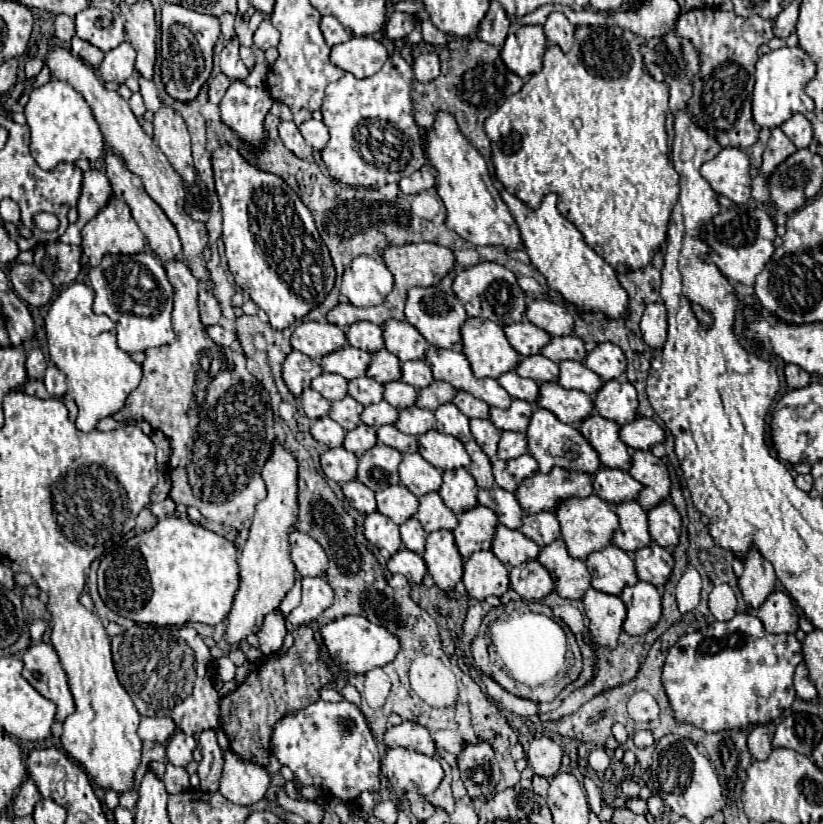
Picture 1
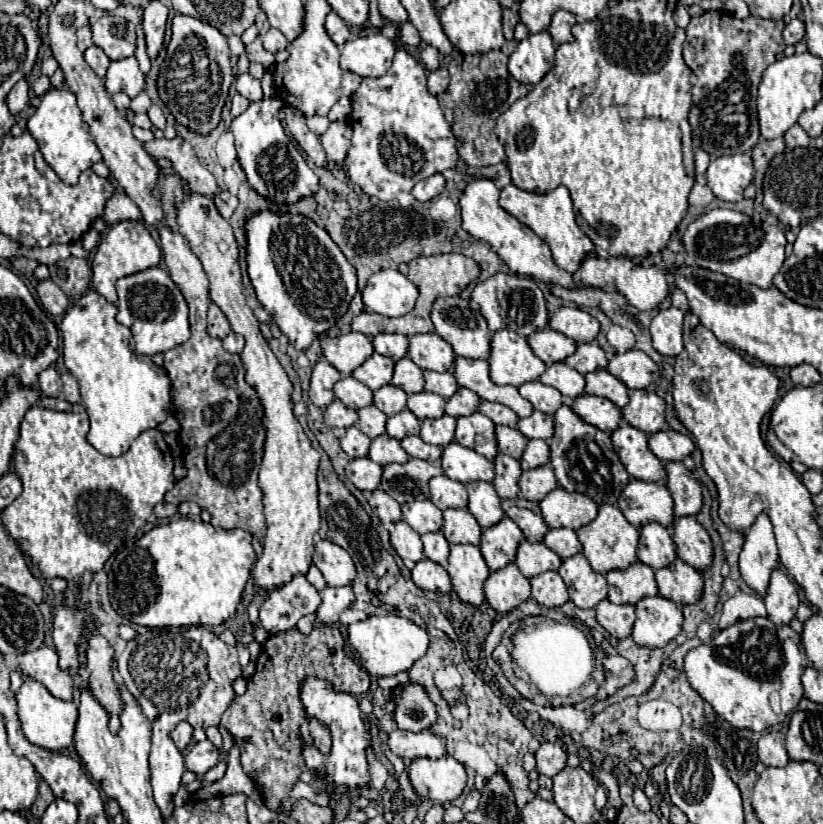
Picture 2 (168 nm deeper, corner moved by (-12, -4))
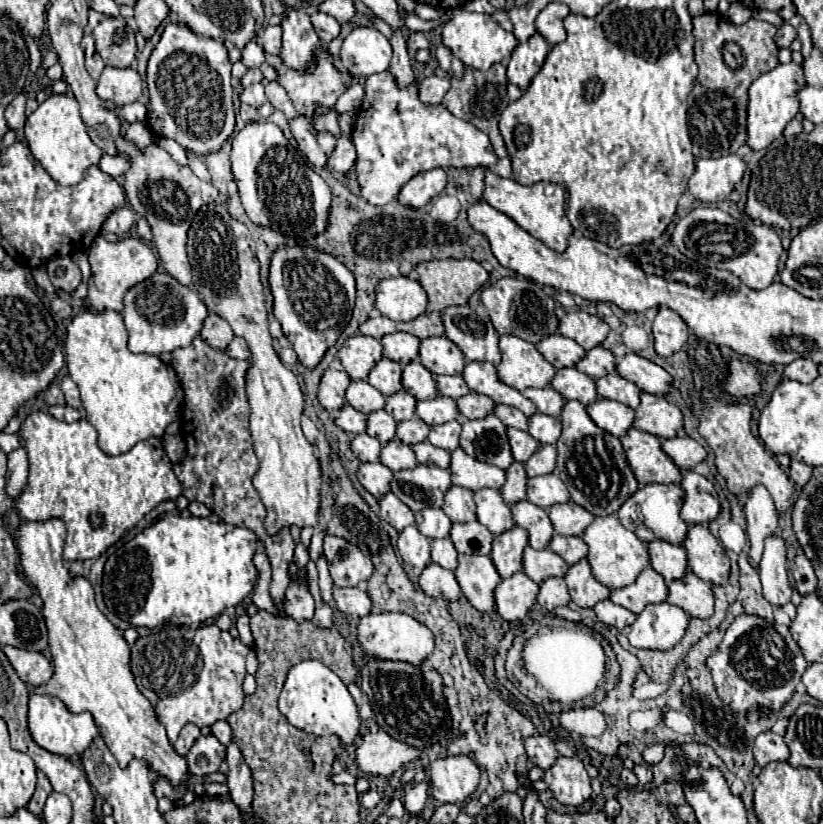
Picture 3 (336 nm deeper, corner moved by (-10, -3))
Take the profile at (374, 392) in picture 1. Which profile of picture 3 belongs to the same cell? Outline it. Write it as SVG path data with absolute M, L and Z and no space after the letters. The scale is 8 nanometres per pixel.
M397 391L385 399L385 411L395 417L395 421L405 421L415 417L417 399L407 391Z

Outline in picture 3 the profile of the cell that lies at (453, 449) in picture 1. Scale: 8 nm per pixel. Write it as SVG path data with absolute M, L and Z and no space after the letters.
M461 447L451 451L449 473L451 473L451 481L455 485L461 485L471 491L477 491L483 487L499 489L505 483L503 469L483 463L483 461L477 461L475 457L469 457Z

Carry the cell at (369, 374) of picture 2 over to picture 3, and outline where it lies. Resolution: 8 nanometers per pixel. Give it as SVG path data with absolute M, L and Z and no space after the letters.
M383 357L371 369L371 373L367 377L367 383L373 385L377 391L381 391L385 397L389 393L399 391L401 389L401 365Z

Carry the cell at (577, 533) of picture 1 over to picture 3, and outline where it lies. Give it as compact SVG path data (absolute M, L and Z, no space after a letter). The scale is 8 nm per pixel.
M605 515L605 517L595 517L593 523L585 529L583 541L589 547L587 561L591 565L593 577L607 585L609 589L625 587L631 585L637 579L637 573L649 565L649 555L647 555L647 545L629 529L621 525L617 515Z

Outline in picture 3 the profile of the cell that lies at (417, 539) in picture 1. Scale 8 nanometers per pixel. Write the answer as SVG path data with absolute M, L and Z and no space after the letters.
M449 537L433 539L431 541L431 559L433 559L433 563L453 571L457 567L457 551L453 549L453 541L449 541Z

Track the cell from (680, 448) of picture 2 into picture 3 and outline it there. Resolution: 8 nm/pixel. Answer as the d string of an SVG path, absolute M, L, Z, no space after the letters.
M685 435L671 437L671 439L663 439L661 441L661 449L671 457L671 461L679 469L693 469L707 455L705 449L695 439L685 437Z

